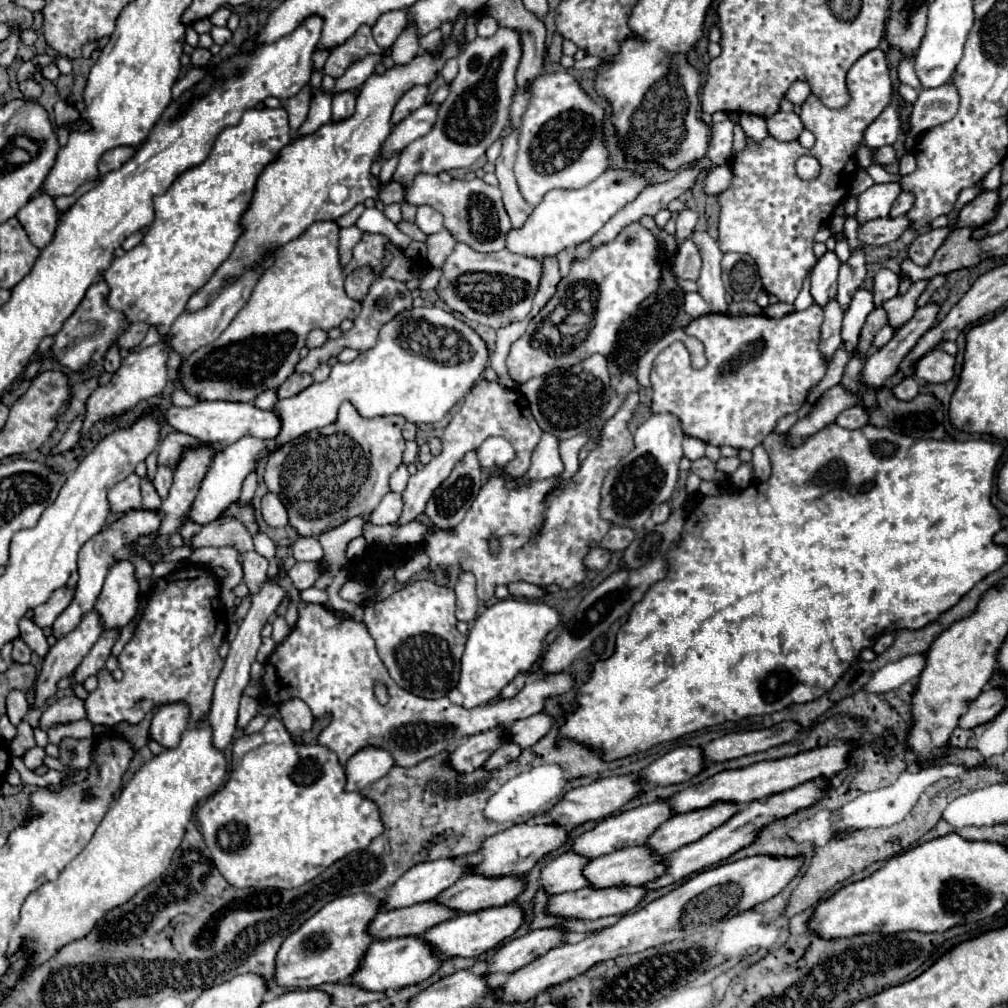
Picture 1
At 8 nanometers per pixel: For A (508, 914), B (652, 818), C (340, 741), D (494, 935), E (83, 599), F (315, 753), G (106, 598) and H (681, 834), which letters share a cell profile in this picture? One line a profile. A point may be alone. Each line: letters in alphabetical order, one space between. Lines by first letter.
A D
B
C
E
F
G
H

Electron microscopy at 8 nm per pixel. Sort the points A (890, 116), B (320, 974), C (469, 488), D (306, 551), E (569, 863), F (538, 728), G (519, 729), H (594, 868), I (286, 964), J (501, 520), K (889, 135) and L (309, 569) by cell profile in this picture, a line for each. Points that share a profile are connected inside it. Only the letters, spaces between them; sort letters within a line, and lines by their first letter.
A K
B I
C
D
E
F G
H
J
L

